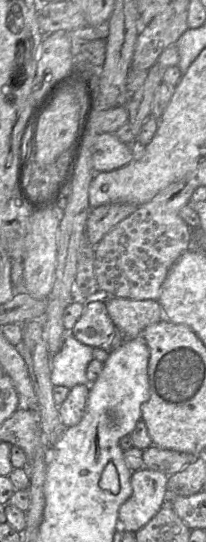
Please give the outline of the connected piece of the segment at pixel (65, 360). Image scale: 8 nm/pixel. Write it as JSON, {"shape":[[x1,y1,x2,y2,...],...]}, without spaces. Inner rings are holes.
{"shape":[[67,334,61,350,51,359,52,384,69,389,79,384,89,384,86,369,93,359,92,347]]}

